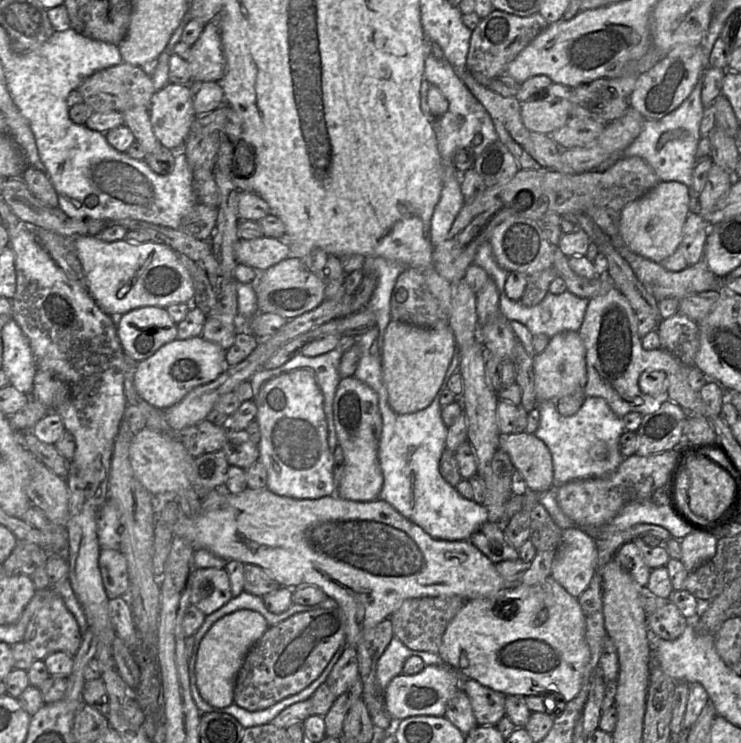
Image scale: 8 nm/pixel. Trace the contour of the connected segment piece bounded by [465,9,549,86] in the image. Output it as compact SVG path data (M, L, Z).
M494 9L472 30L465 68L479 84L487 86L491 79L504 74L508 64L548 25L538 12L521 17Z

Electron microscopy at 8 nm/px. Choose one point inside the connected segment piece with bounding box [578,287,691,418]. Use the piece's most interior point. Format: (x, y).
(615, 358)

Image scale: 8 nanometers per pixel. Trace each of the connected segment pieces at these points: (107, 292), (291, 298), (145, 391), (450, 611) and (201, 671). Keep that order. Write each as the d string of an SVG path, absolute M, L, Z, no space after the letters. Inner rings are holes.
M97 236L74 237L79 260L86 278L86 289L108 315L119 317L141 307L167 308L193 300L195 289L188 269L165 244L119 240L105 242Z
M290 255L261 272L251 284L256 294L258 311L277 314L287 321L315 309L325 300L326 284L308 271L296 256Z
M202 336L175 339L163 345L149 358L138 362L133 379L134 388L151 406L165 410L195 387L215 380L226 368L225 353L218 344Z
M460 596L407 599L390 616L393 634L411 650L438 654L442 637L448 624L468 601Z
M241 609L223 616L207 631L198 649L195 674L199 693L209 705L224 708L234 703L234 688L245 657L269 627L260 613Z

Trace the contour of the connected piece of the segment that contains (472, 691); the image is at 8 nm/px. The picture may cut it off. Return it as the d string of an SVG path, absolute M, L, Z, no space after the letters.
M473 679L461 680L478 725L496 725L505 716L505 696Z

